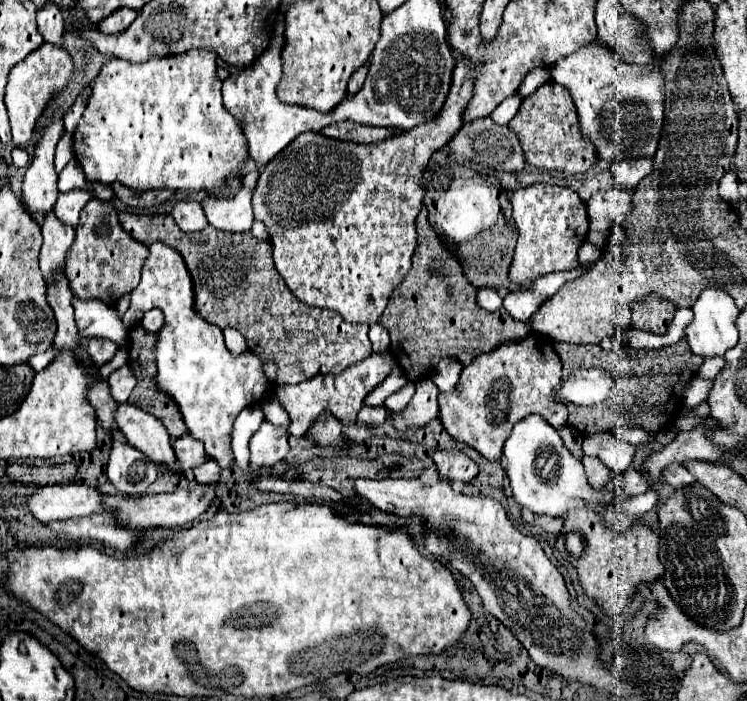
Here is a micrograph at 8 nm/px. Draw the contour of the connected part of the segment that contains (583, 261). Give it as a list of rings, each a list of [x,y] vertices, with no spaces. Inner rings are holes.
[[[585,241],[581,247],[579,247],[579,265],[583,265],[583,267],[587,267],[587,265],[593,265],[599,257],[601,257],[601,251],[593,245],[593,243],[589,243],[589,241]]]

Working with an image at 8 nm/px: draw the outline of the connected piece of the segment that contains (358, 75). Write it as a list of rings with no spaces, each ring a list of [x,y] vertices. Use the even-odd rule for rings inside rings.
[[[367,63],[367,65],[363,65],[363,67],[359,67],[359,69],[351,75],[347,95],[353,95],[353,93],[357,93],[357,89],[361,89],[361,85],[363,85],[363,81],[365,81],[367,73],[369,73],[369,63]]]

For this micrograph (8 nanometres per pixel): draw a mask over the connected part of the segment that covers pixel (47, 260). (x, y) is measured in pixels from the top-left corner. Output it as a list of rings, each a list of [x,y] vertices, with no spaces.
[[[49,213],[49,217],[45,217],[45,223],[41,225],[41,233],[43,247],[39,255],[39,269],[43,279],[47,283],[53,283],[57,277],[65,275],[65,261],[75,241],[75,229],[57,221],[55,213]]]

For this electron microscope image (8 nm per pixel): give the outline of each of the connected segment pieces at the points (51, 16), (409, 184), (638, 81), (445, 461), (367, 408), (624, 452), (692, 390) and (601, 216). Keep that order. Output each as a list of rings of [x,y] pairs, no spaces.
[[[47,3],[45,9],[37,11],[37,27],[47,43],[53,43],[53,45],[63,43],[63,35],[67,29],[65,29],[65,19],[61,17],[61,11],[57,9],[57,5]]]
[[[465,57],[457,61],[445,109],[425,125],[369,145],[331,139],[315,131],[303,133],[263,167],[253,191],[255,219],[269,229],[275,267],[301,301],[337,311],[349,323],[375,325],[379,321],[391,291],[411,269],[411,255],[417,245],[415,219],[423,205],[419,185],[423,169],[429,157],[463,127],[463,113],[473,97],[477,71],[479,67]]]
[[[585,45],[551,67],[551,77],[573,95],[581,133],[595,145],[599,159],[619,161],[655,155],[663,125],[663,81],[657,65],[649,69],[625,67],[625,63],[605,45]]]
[[[457,449],[435,451],[433,461],[435,461],[439,475],[445,479],[459,479],[459,481],[471,483],[473,477],[479,473],[477,463]]]
[[[363,405],[361,407],[361,413],[359,413],[359,423],[367,423],[367,425],[373,425],[373,427],[379,427],[387,417],[387,409],[383,405],[379,407],[371,407],[371,405]]]
[[[597,433],[585,437],[585,455],[599,457],[603,465],[613,471],[625,471],[631,465],[635,447],[613,437],[613,433]]]
[[[695,375],[685,387],[683,387],[683,399],[685,399],[685,405],[689,409],[695,409],[701,401],[707,399],[709,391],[711,391],[711,385],[713,385],[713,379],[703,379],[699,375]]]
[[[607,189],[593,195],[587,203],[589,231],[601,233],[611,231],[615,223],[621,223],[635,209],[633,191],[627,189]]]

